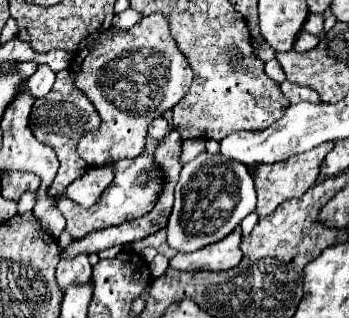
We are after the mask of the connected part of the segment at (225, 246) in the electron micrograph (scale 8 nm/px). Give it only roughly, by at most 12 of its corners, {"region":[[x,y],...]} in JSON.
{"region":[[240,226],[222,242],[176,254],[184,272],[230,270],[242,260]]}

